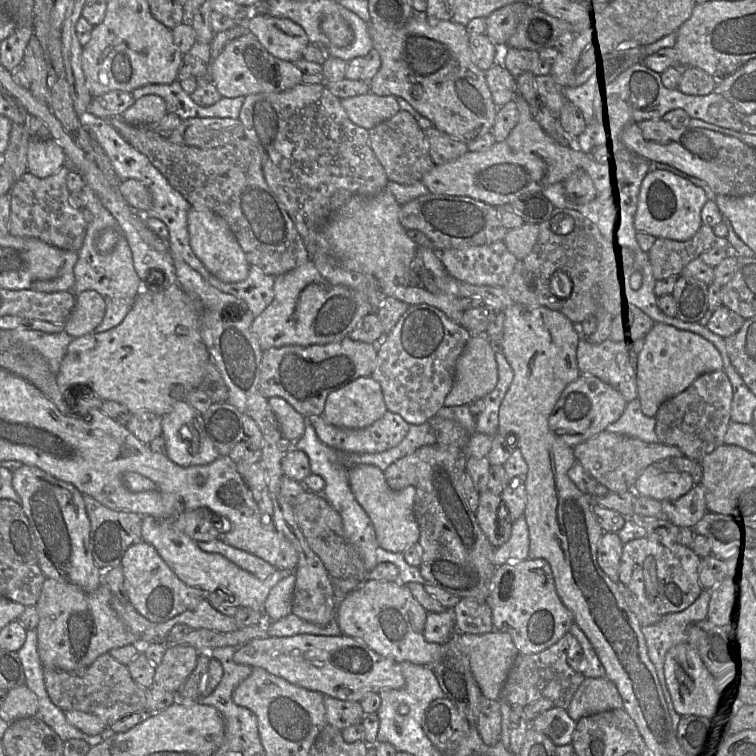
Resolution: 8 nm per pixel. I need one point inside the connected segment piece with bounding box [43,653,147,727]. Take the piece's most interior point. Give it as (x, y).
(106, 689)

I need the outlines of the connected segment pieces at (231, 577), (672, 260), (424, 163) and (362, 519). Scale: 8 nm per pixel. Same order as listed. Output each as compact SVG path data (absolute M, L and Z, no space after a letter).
M142 516L142 541L145 541L154 546L162 559L171 568L171 570L178 576L178 578L185 584L191 587L198 587L207 593L221 590L227 594L231 594L235 597L239 606L251 607L262 614L264 614L263 607L264 602L270 592L270 590L287 574L293 572L291 570L275 570L269 576L264 579L260 579L248 571L240 568L235 563L221 555L220 553L211 553L201 550L196 541L189 536L176 530L172 526L173 520L160 519L153 516Z
M705 224L686 241L657 238L648 252L654 278L658 281L670 276L679 277L691 261L711 248L725 249L728 256L735 255L727 237L717 236L713 227Z
M400 109L393 117L379 123L369 131L369 143L390 181L411 185L421 181L434 163L431 159L428 140L417 120L407 111Z
M307 419L305 420L304 434L299 440L294 442L294 448L306 453L309 458L311 472L323 478L325 488L322 495L340 514L344 537L347 542L355 547L362 558L367 571L371 571L379 563L391 562L399 570L398 581L400 583L426 583L420 574L419 568L409 565L406 562L403 553L389 552L378 545L373 524L351 491L348 478L348 469L342 464L340 451L323 443L318 438L313 425Z

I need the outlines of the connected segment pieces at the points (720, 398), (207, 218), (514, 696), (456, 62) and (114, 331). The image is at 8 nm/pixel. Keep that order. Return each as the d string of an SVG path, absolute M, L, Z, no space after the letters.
M724 370L699 376L687 389L660 405L655 415L658 442L677 447L692 460L702 460L724 443L731 422L732 402L733 387Z
M191 206L187 220L191 248L208 271L227 283L245 280L250 263L226 220L205 208L194 206Z
M568 633L539 653L519 653L508 673L499 700L507 701L512 707L525 707L540 699L548 699L554 704L554 707L567 711L575 692L584 681L584 676L575 672L567 663L570 637L571 634Z
M416 13L400 28L387 29L380 25L369 25L369 32L373 47L381 59L378 71L368 81L370 92L380 96L394 95L404 98L420 115L430 120L433 127L465 144L491 132L499 107L493 102L484 71L472 60L469 35L464 25L451 19L429 19L423 13Z
M162 273L157 274L156 284L143 284L141 290L136 295L129 312L120 324L103 332L94 331L72 339L67 347L67 351L61 361L60 369L57 373L57 383L61 391L64 392L74 385L85 385L92 388L101 400L113 400L119 402L125 405L131 413L152 412L163 416L177 402L184 401L191 391L199 387L206 365L210 361L208 349L205 346L200 333L200 307L179 284L169 284L164 280Z

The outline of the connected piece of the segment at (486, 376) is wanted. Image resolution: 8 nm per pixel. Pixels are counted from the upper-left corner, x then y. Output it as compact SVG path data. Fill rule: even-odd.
M485 335L471 336L456 362L452 388L443 407L469 405L483 399L497 385L495 350Z

